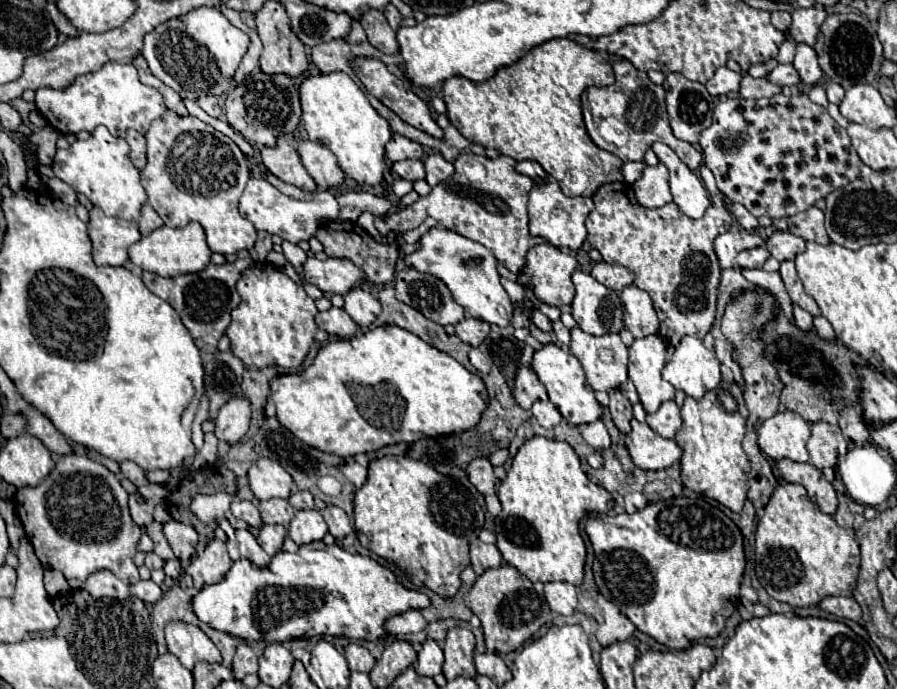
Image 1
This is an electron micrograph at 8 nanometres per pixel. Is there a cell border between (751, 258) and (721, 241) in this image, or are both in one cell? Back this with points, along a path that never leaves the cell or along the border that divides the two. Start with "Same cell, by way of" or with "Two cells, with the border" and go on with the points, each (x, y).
Two cells, with the border (737, 267), (736, 257), (737, 254), (741, 252), (741, 250), (756, 248), (757, 246), (763, 245)

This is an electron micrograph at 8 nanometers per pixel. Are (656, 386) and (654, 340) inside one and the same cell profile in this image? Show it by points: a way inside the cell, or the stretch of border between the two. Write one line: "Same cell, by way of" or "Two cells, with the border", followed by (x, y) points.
Same cell, by way of (644, 366)

